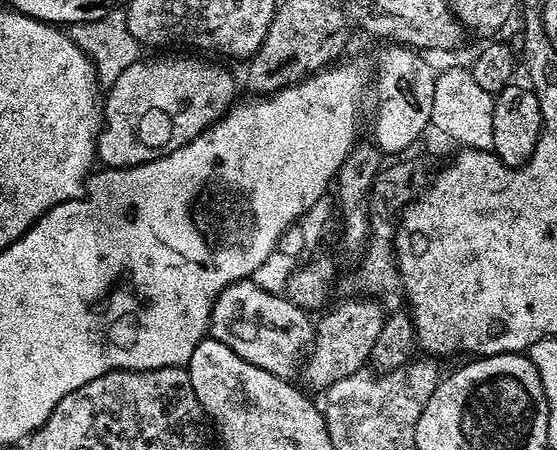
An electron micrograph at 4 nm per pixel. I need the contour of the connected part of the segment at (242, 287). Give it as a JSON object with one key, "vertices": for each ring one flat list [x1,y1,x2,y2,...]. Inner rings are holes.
{"vertices":[[254,280,230,282,213,304,209,334,237,352,241,360,273,376,291,380,313,341,313,322,307,318,310,318,308,311,293,305,283,294,257,288]]}

